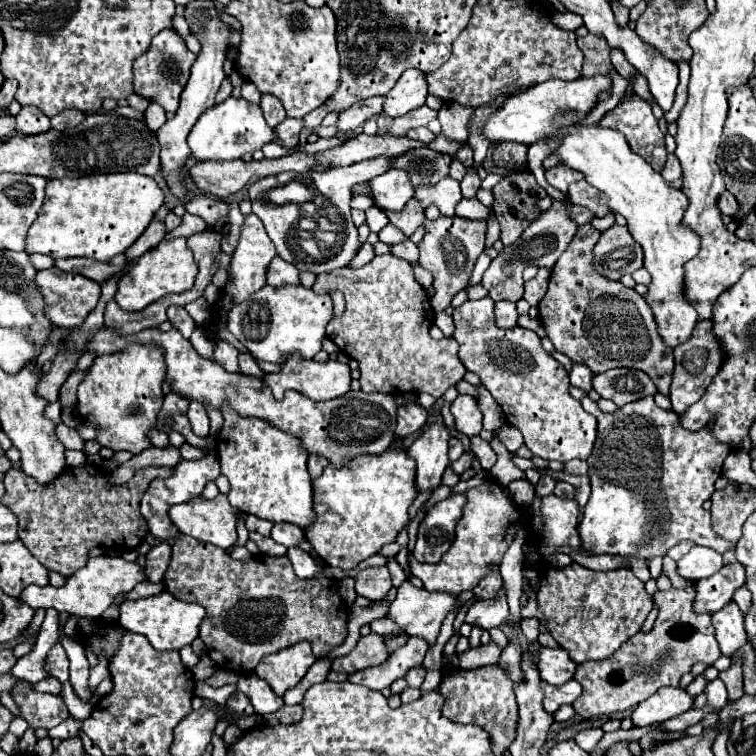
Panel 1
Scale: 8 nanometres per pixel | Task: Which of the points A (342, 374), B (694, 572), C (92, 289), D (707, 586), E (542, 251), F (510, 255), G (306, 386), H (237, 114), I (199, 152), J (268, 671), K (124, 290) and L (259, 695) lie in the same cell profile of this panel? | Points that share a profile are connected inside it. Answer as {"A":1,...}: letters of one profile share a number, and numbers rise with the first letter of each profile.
{"A":1,"B":2,"C":3,"D":4,"E":5,"F":5,"G":1,"H":6,"I":6,"J":7,"K":8,"L":9}

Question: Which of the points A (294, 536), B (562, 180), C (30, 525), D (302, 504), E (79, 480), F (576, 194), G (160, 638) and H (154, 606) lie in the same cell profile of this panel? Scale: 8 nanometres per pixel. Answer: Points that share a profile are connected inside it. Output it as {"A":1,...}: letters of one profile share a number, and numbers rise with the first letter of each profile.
{"A":1,"B":2,"C":3,"D":4,"E":3,"F":5,"G":6,"H":6}

